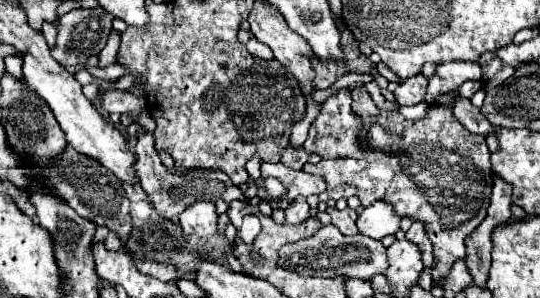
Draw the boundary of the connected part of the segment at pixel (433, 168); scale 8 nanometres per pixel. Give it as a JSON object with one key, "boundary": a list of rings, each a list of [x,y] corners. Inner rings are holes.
{"boundary":[[[364,88],[352,90],[352,112],[362,118],[360,146],[368,152],[366,158],[338,158],[320,160],[318,164],[304,166],[306,172],[322,174],[328,184],[328,194],[336,202],[340,198],[356,196],[362,206],[382,200],[390,202],[398,216],[420,220],[426,226],[426,234],[432,242],[434,282],[446,278],[452,262],[466,256],[466,236],[486,218],[492,192],[492,168],[490,152],[484,136],[474,136],[454,118],[444,104],[432,104],[422,120],[406,120],[398,112],[378,110],[372,96]],[[370,124],[382,124],[388,132],[402,136],[402,148],[398,156],[374,152],[368,136]],[[450,154],[470,160],[472,164],[454,164]]]}

